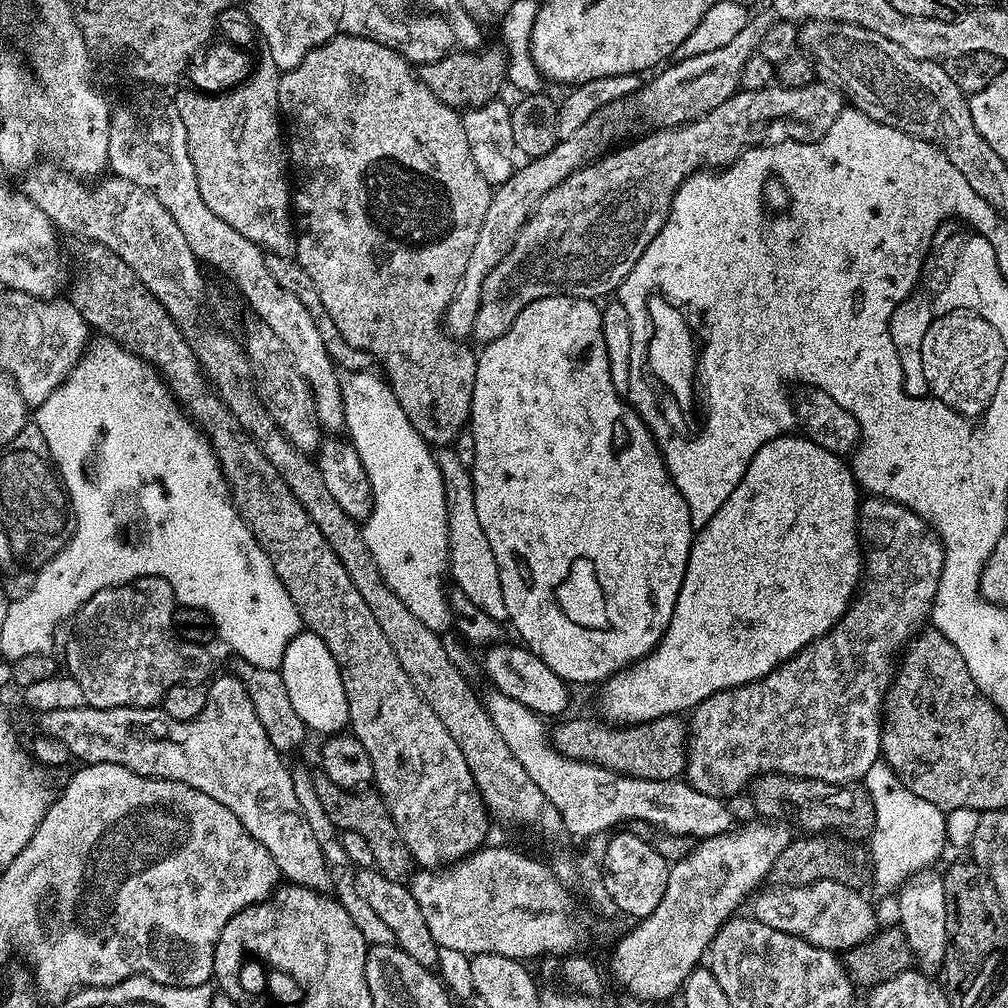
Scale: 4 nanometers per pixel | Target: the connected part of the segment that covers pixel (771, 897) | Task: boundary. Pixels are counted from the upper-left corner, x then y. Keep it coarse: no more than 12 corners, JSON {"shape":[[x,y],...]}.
{"shape":[[849,883],[760,890],[751,919],[843,954],[878,931]]}

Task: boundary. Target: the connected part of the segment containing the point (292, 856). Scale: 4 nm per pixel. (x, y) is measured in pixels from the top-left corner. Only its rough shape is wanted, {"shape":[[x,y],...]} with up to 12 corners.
{"shape":[[231,674],[193,720],[43,713],[84,764],[210,794],[285,881],[327,893],[289,766]]}

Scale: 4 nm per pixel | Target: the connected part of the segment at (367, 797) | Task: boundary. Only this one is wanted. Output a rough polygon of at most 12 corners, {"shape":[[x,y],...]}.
{"shape":[[326,775],[314,790],[337,829],[366,838],[374,867],[407,881],[414,861],[380,793]]}

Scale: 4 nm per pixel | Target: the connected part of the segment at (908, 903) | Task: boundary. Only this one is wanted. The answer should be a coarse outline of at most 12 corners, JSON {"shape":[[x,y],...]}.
{"shape":[[925,870],[899,889],[915,967],[943,969],[950,902]]}

